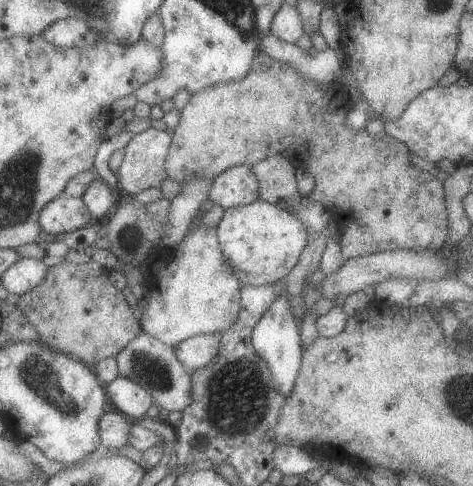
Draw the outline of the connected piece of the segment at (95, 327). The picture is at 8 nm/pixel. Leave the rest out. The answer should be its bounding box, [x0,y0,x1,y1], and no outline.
[17,258,144,368]

